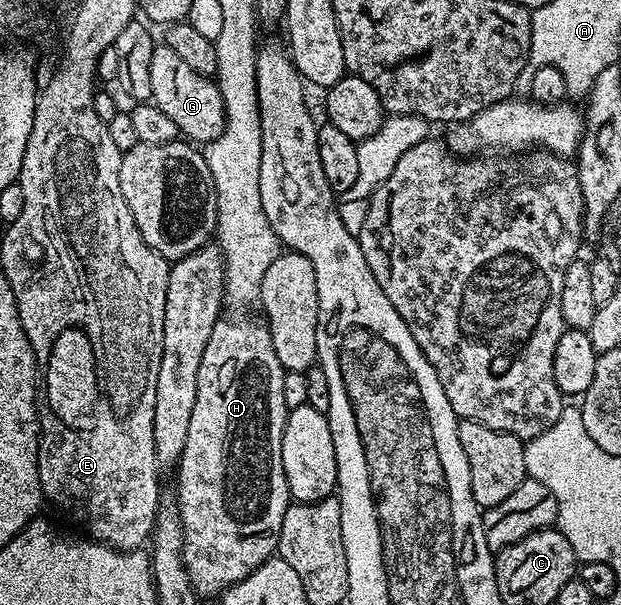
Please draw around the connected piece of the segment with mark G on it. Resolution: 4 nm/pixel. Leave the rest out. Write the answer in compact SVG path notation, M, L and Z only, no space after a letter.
M156 45L153 61L149 61L149 85L153 103L173 121L180 136L195 145L212 143L219 136L225 125L225 105L212 76L197 73L197 69L185 65L185 61L166 45Z

